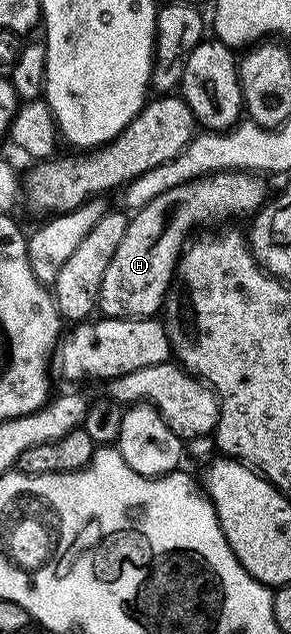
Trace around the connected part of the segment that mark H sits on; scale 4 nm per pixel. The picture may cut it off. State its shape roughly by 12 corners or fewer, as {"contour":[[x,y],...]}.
{"contour":[[258,172],[193,178],[134,210],[105,317],[155,317],[194,229],[263,208]]}

